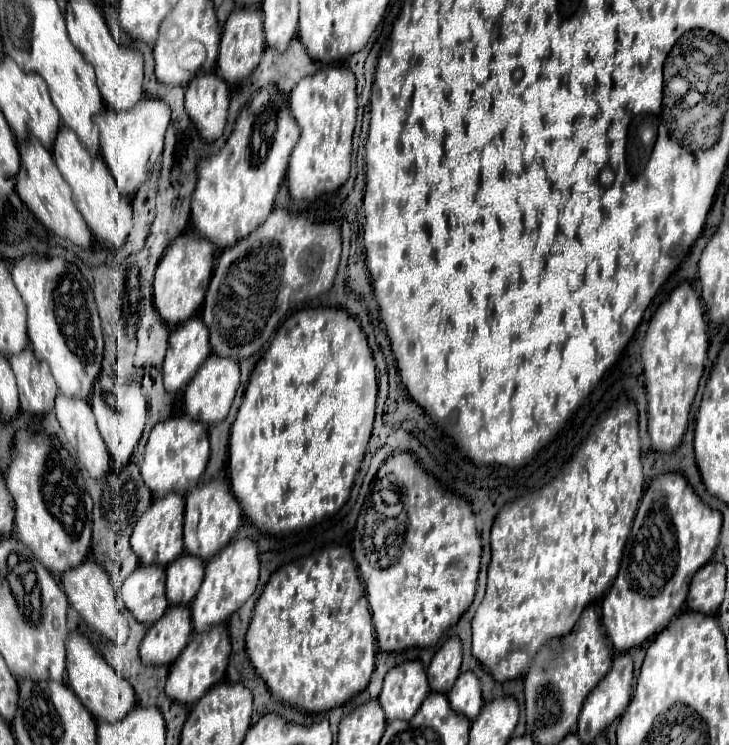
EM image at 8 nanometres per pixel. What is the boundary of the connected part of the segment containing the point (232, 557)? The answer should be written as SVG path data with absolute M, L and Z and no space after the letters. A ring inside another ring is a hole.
M252 538L232 540L228 542L210 562L206 564L204 580L200 584L198 594L192 600L192 624L196 632L202 632L210 628L212 624L222 624L230 618L234 610L238 610L246 598L256 590L258 584L258 572L260 572L260 560L258 560L258 544Z

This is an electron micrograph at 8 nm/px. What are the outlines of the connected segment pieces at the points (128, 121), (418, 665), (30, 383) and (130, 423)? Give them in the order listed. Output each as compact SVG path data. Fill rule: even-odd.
M142 98L134 108L126 112L106 108L98 114L98 118L94 118L94 122L100 130L102 158L108 164L120 192L124 196L134 196L138 186L146 182L146 178L158 164L164 146L164 134L170 124L170 106L156 98Z
M408 660L408 662L402 662L388 670L378 700L382 702L386 720L410 720L416 714L418 706L422 704L422 700L426 698L428 692L430 692L430 686L428 686L428 678L426 678L426 670L422 668L422 662Z
M32 350L10 356L20 390L20 410L24 414L48 414L54 408L58 386L46 362L36 360Z
M102 374L94 384L90 404L98 422L98 430L112 456L114 468L126 466L126 462L132 458L138 446L138 440L144 430L144 422L146 422L146 398L142 394L142 386L138 382L118 384L108 374Z

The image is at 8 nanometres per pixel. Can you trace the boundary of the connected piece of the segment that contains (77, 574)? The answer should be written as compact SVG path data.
M86 560L80 566L76 566L74 570L68 570L62 576L62 586L64 586L64 592L68 596L68 602L78 610L82 620L94 632L98 632L100 636L106 636L106 638L116 638L118 636L118 622L122 618L122 612L118 608L116 590L110 584L110 578L100 564L96 564L94 560Z

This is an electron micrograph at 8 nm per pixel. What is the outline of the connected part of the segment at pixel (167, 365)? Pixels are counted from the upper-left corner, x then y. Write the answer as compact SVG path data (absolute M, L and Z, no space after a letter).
M200 316L178 324L170 334L164 360L164 388L168 392L182 390L210 352L210 332Z

